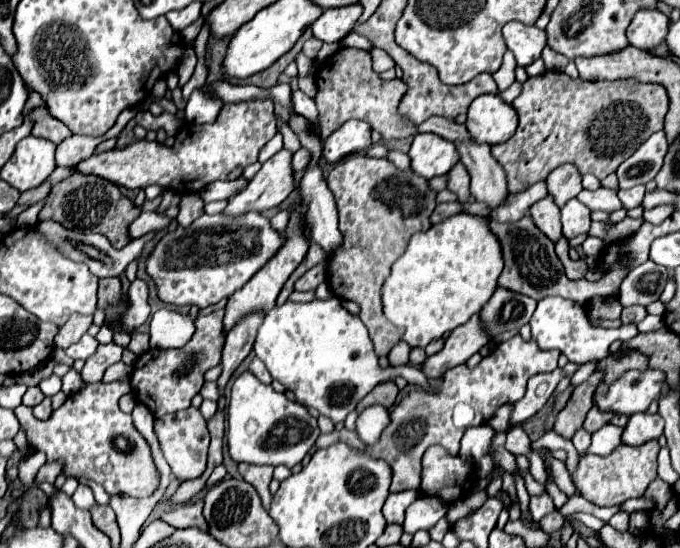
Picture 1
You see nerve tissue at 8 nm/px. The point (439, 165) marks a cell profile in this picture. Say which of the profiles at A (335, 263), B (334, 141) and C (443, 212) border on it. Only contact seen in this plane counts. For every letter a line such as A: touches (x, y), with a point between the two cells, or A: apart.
A: touches (415, 174)
B: apart
C: apart

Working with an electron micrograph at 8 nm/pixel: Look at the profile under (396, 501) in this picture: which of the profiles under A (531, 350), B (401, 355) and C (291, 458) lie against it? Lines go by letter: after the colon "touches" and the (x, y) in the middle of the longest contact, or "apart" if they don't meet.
A: touches (404, 491)
B: apart
C: apart

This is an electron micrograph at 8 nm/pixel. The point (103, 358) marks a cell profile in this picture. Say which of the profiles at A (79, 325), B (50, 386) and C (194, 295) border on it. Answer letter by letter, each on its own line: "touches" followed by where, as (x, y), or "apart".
A: apart
B: apart
C: apart

